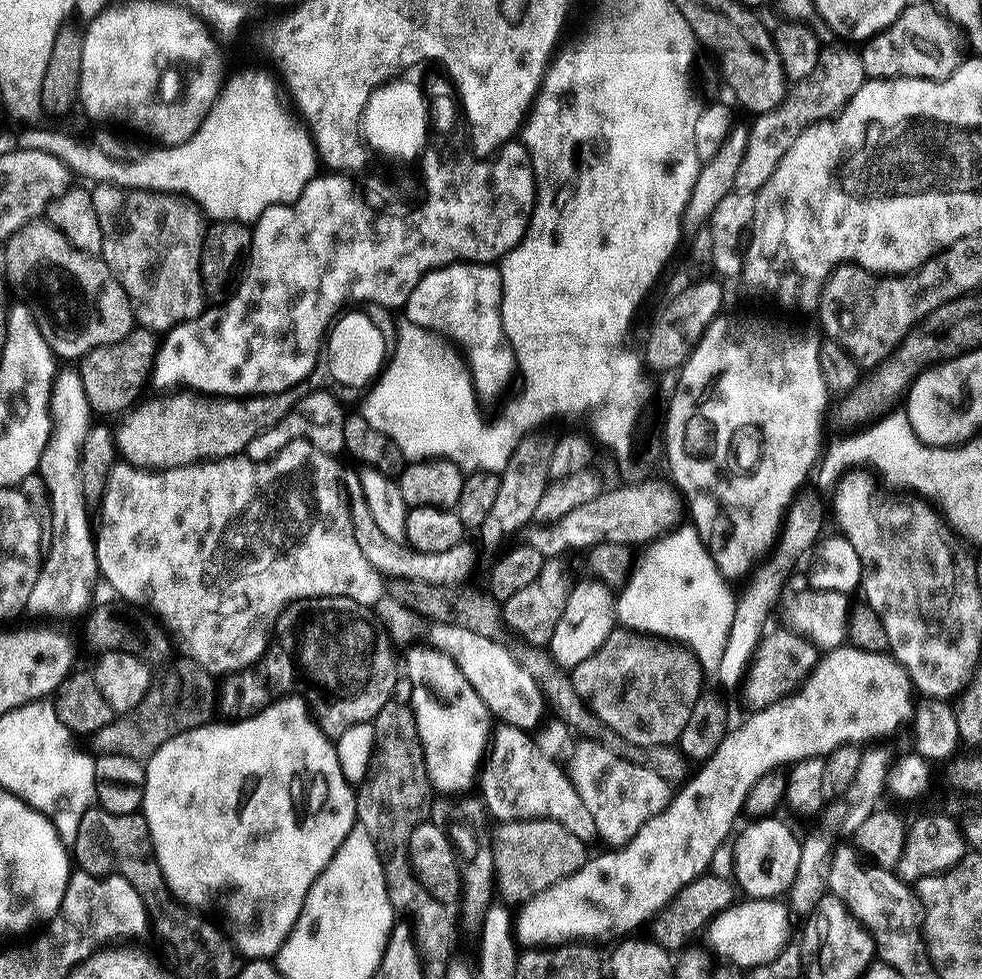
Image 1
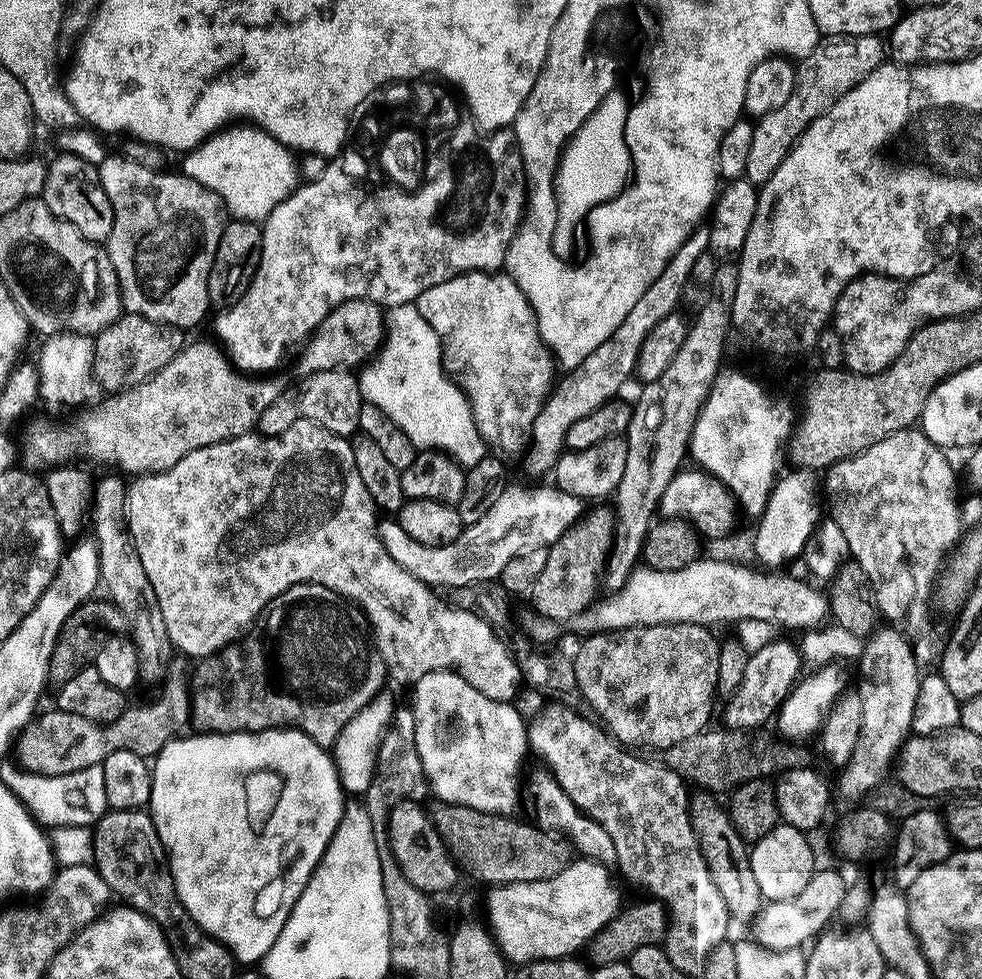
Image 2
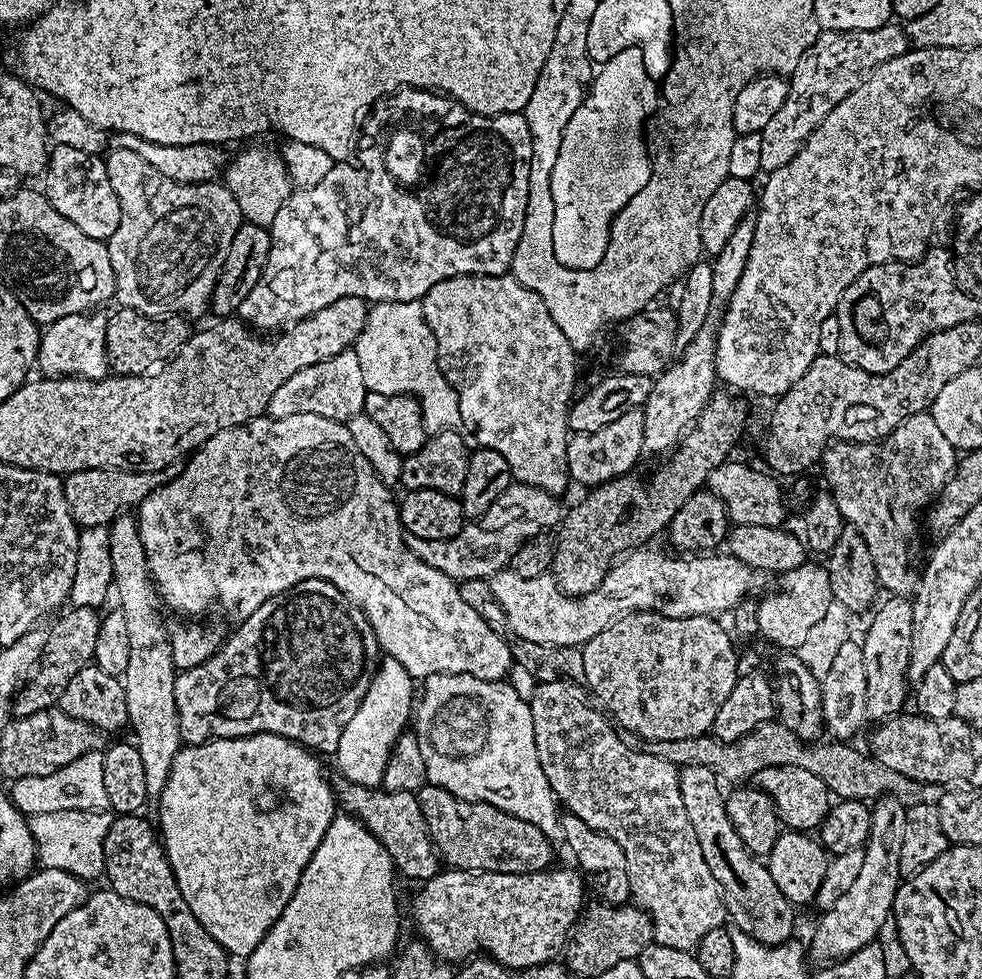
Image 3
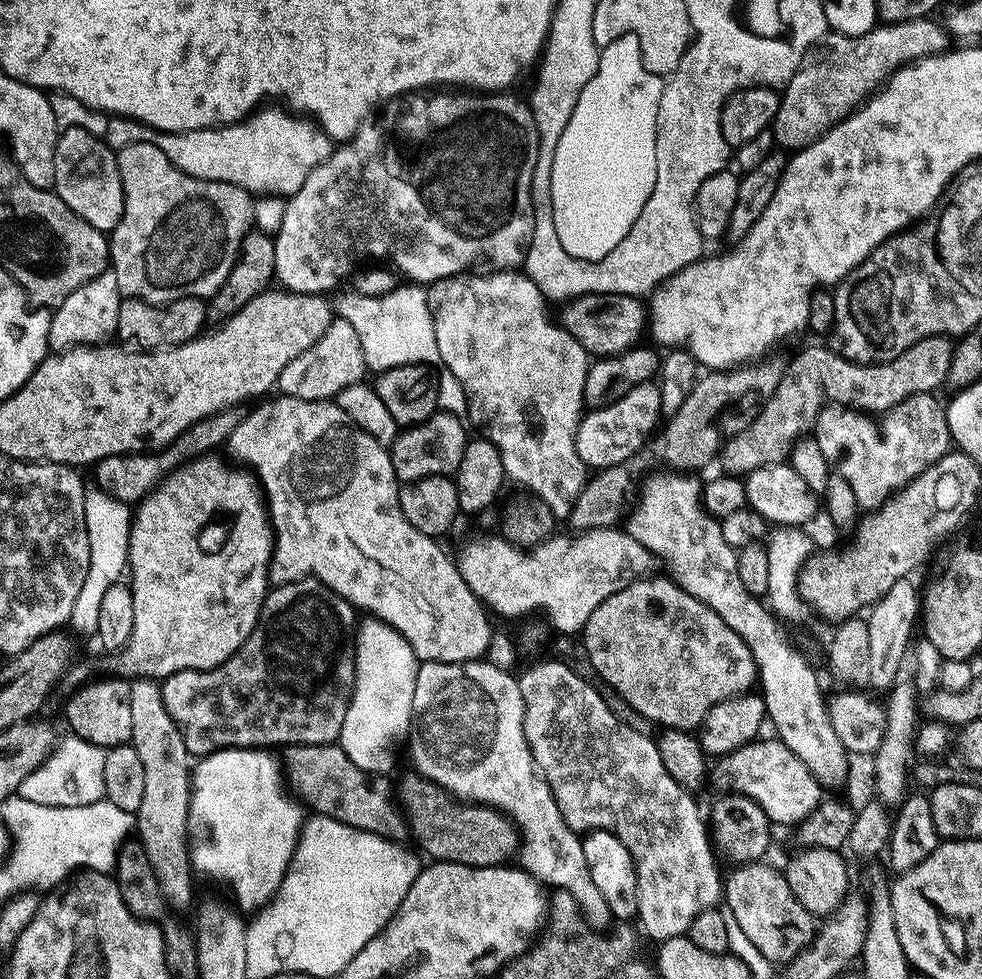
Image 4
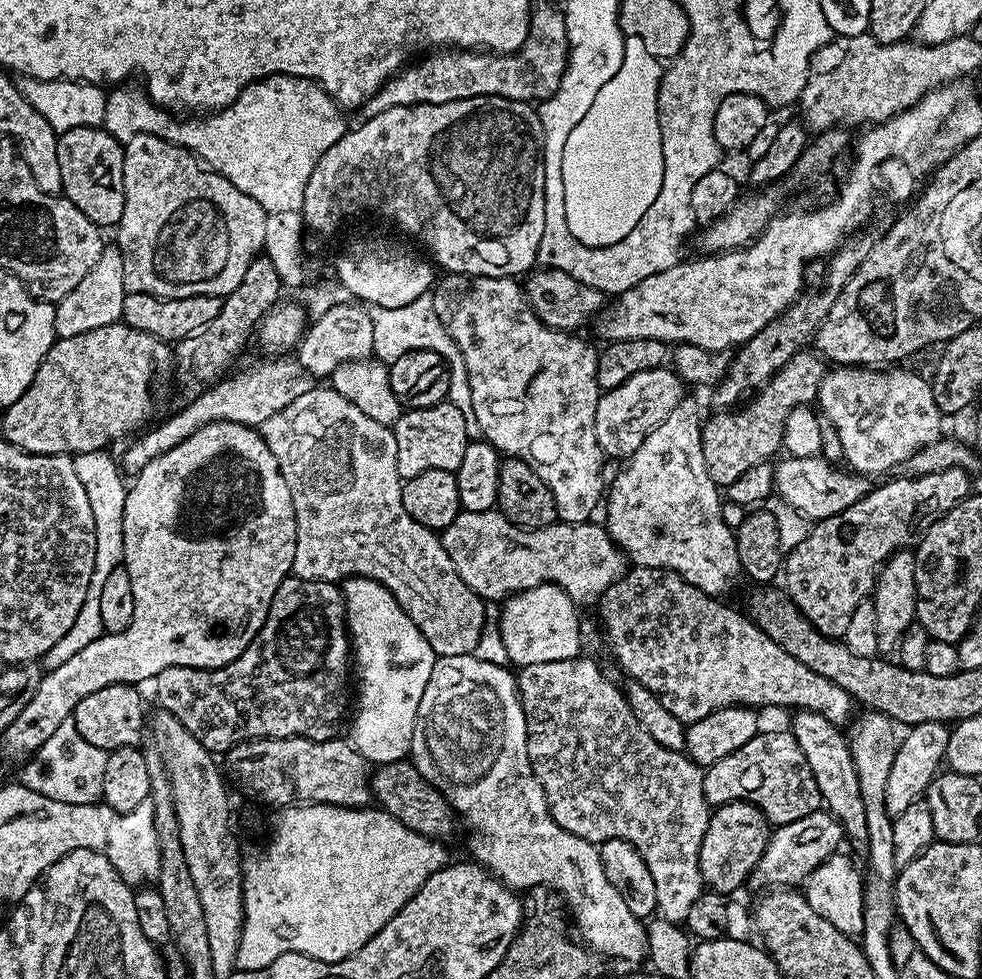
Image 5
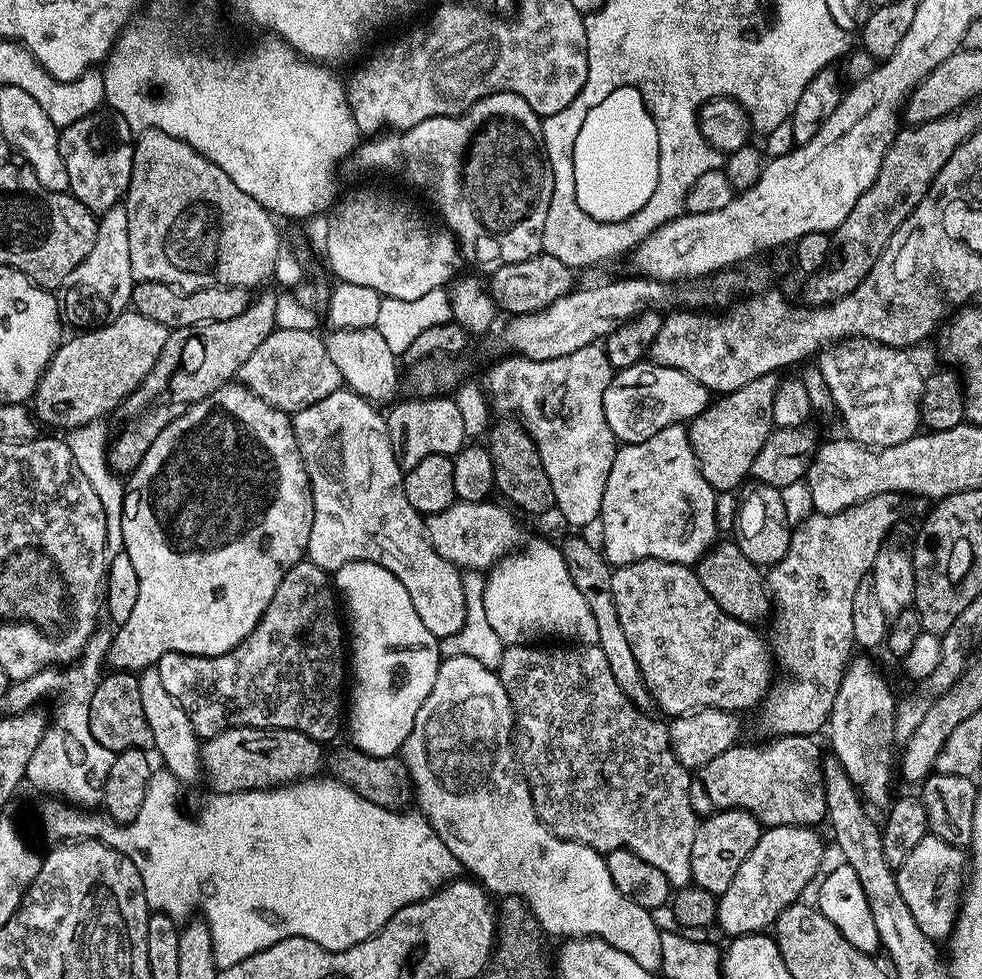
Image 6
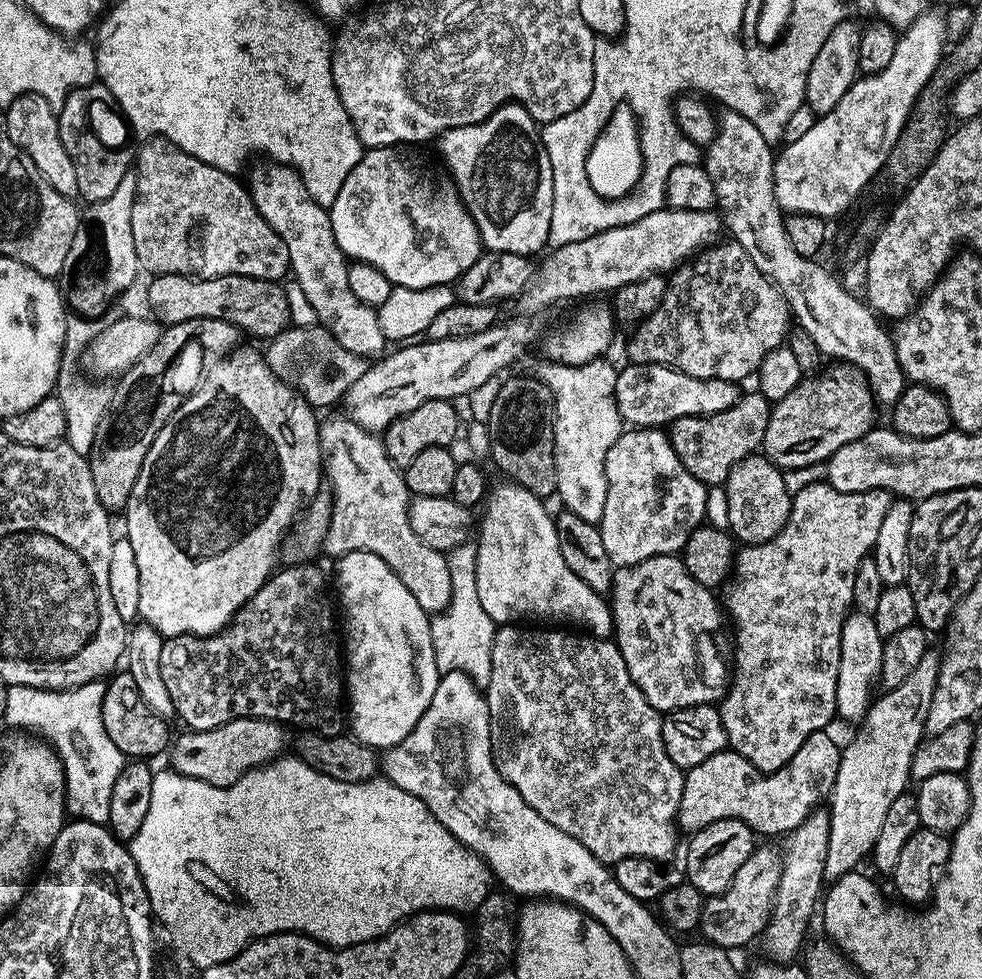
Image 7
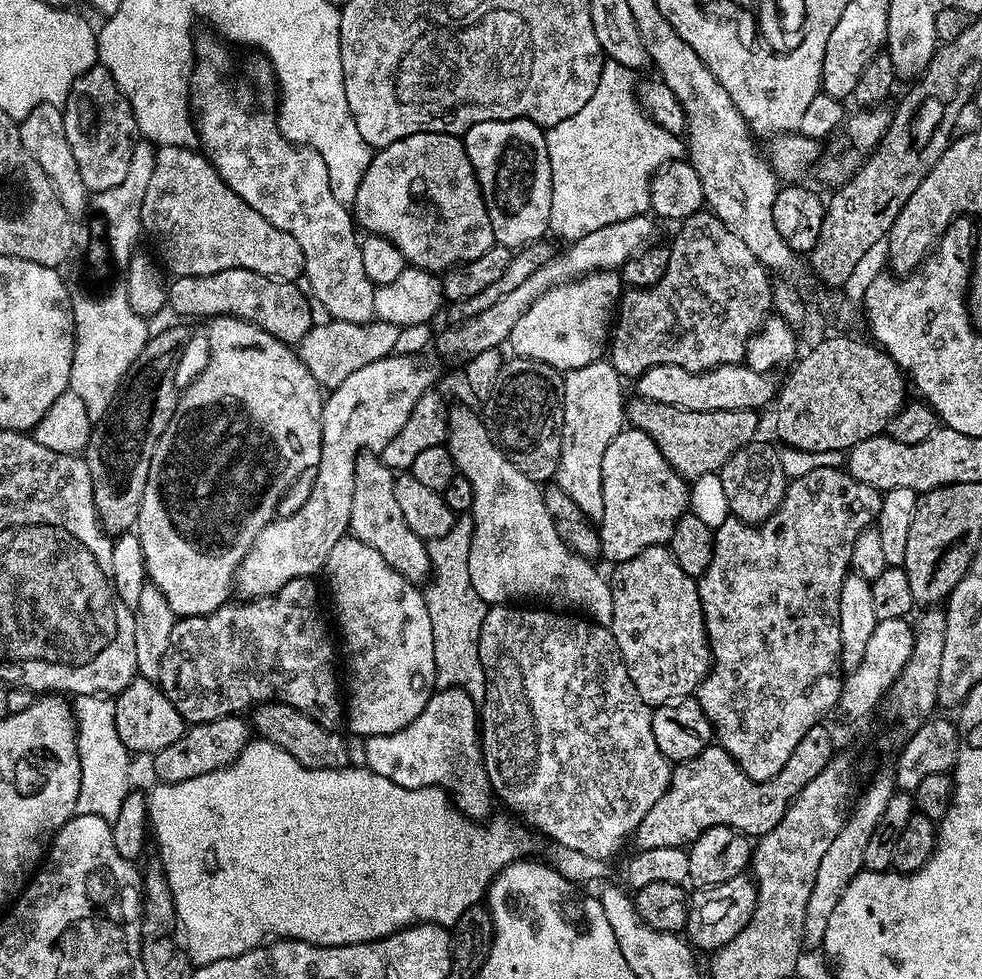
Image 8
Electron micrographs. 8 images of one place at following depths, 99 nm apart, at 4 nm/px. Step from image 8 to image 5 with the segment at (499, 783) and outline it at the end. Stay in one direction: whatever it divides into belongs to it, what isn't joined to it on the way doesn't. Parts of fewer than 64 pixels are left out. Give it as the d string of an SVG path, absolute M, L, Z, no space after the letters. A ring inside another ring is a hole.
M584 659L538 662L534 666L519 669L516 676L516 688L520 691L520 705L526 718L528 757L532 763L532 769L546 794L550 814L562 830L566 830L583 840L589 840L597 846L606 843L607 840L625 840L630 842L630 846L634 846L638 850L638 854L642 854L642 858L646 862L646 870L650 870L650 875L654 877L654 886L658 894L656 912L672 924L680 924L686 918L686 914L690 914L690 906L694 906L694 902L698 902L701 892L705 891L706 888L700 873L700 847L702 846L702 838L706 834L710 805L704 800L703 771L700 765L693 764L684 752L666 750L666 746L658 746L658 742L654 742L654 738L650 738L650 734L646 734L646 730L638 722L638 718L634 718L634 714L628 705L627 695L621 689L619 692L604 677L603 670L594 661Z

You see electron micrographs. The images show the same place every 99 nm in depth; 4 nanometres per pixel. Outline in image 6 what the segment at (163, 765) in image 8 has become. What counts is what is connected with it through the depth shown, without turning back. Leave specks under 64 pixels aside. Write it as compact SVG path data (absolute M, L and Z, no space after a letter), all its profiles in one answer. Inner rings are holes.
M231 728L201 745L201 767L213 793L240 793L252 789L280 788L284 784L294 784L298 780L310 780L321 775L320 767L325 767L325 745L311 740L306 734L289 728Z

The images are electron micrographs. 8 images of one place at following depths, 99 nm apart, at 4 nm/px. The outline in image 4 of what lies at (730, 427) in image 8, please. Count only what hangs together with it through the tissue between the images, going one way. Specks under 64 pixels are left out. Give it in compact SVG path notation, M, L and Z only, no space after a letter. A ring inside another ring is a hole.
M947 336L922 338L898 358L887 364L854 364L839 351L812 344L792 360L792 368L785 371L778 382L778 390L770 394L770 402L736 436L724 441L723 471L728 474L747 474L762 466L785 463L791 457L797 440L813 431L823 409L835 402L865 414L883 414L906 402L911 396L935 393L939 384L948 378L954 344Z

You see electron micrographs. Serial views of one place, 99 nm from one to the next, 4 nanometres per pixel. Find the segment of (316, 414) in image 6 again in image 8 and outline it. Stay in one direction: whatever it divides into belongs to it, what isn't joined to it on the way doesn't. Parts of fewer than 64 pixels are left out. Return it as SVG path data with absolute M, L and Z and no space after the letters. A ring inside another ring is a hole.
M361 454L354 466L354 503L350 506L348 527L357 540L374 546L374 550L378 550L402 578L420 586L429 579L432 570L428 546L424 539L414 534L414 530L410 530L410 526L406 526L406 518L402 518L402 510L394 498L395 481L393 469L387 468L379 455Z

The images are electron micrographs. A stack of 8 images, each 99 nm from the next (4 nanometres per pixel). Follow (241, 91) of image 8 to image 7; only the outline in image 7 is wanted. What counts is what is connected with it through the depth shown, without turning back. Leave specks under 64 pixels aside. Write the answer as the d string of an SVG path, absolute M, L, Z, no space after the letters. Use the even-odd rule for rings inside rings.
M267 163L253 170L252 181L247 181L246 187L258 214L262 214L262 218L266 218L268 225L282 238L288 251L291 275L302 288L306 301L317 312L319 323L328 328L346 350L365 358L379 357L385 351L386 341L380 329L377 309L363 304L351 292L347 281L350 264L334 238L328 208L320 200L309 198L295 168L287 164Z

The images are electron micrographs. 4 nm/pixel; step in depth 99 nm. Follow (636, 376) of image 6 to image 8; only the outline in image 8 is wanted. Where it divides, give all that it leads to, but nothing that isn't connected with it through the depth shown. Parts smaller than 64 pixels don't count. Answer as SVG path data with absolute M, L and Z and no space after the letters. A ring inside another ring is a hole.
M667 364L666 366L654 366L646 370L641 376L635 377L635 395L641 401L654 404L665 404L668 408L685 408L686 410L698 410L699 412L709 412L710 410L760 410L763 404L771 405L778 395L777 381L772 381L773 377L766 372L759 372L749 368L747 364L727 364L712 368L708 372L691 372L682 366Z

